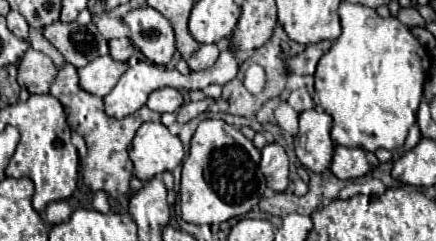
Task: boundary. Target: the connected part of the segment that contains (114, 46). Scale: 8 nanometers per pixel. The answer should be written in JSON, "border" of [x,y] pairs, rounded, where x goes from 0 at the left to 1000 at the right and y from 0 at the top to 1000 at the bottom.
{"border":[[[291,154],[278,162],[255,162],[250,170],[250,220],[264,253],[291,253],[305,228],[305,178]]]}

